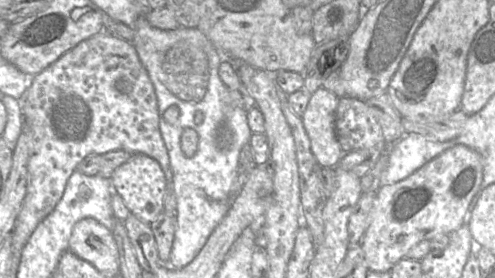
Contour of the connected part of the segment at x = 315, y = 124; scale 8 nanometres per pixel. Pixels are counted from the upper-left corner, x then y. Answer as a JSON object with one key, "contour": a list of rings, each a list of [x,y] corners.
{"contour":[[[320,87],[311,94],[301,116],[311,144],[311,151],[321,167],[336,167],[346,154],[335,131],[335,112],[339,97]]]}

